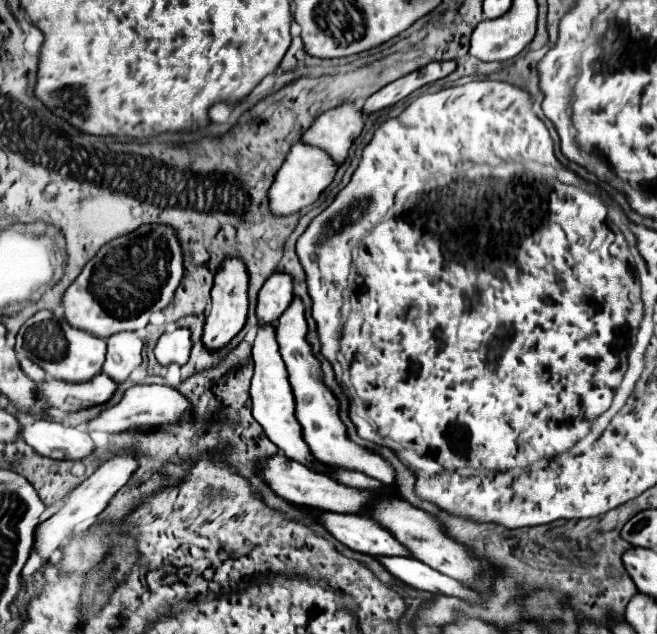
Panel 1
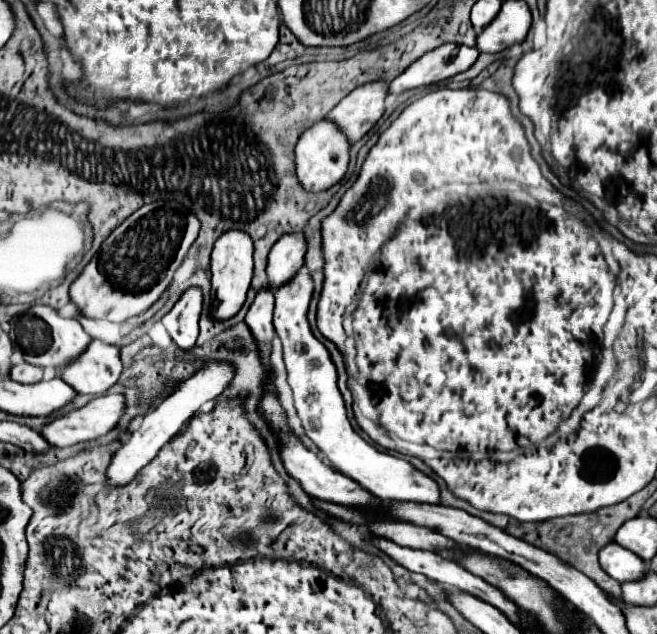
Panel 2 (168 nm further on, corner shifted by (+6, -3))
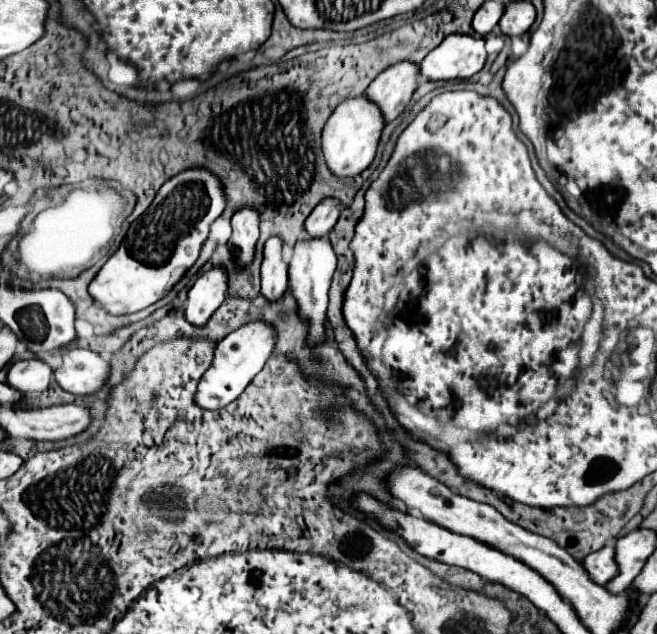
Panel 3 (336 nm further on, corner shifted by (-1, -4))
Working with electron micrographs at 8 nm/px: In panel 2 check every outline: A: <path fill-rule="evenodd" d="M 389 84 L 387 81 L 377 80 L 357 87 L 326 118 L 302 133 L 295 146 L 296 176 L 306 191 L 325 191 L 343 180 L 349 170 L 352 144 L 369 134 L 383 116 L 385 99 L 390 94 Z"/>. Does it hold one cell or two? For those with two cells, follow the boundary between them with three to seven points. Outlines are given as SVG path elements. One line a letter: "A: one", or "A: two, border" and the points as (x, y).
A: two, border (325, 118), (330, 118), (352, 143)

